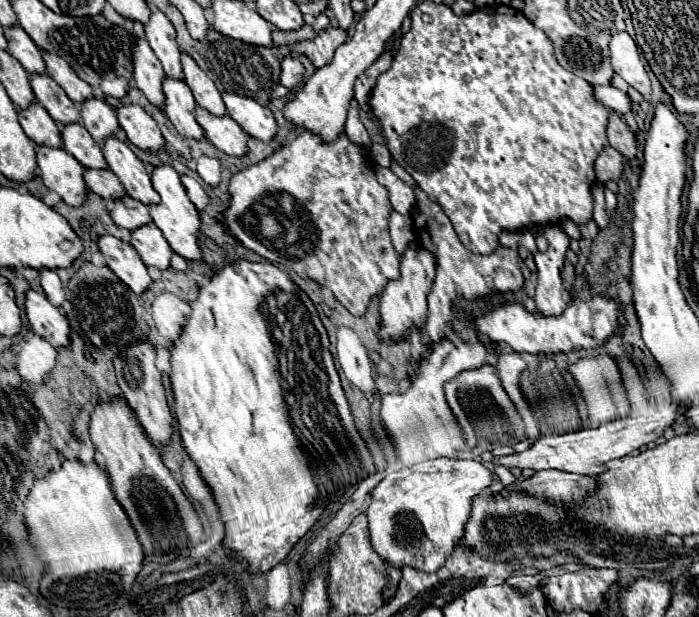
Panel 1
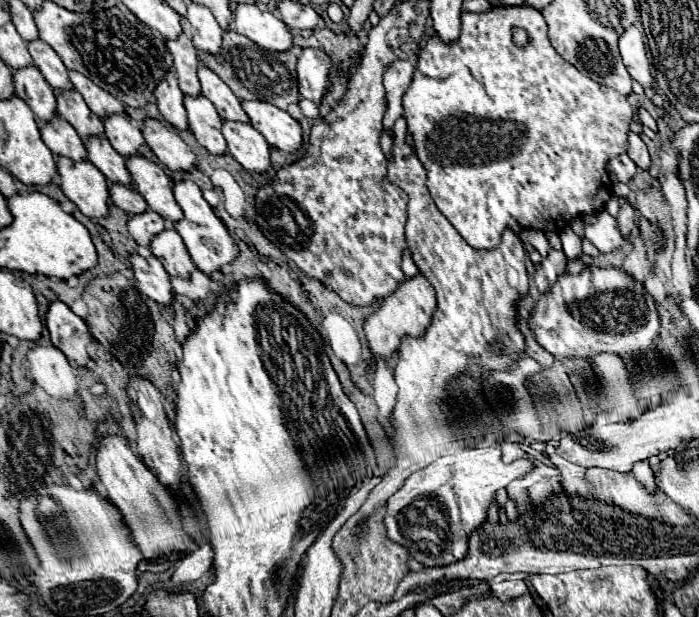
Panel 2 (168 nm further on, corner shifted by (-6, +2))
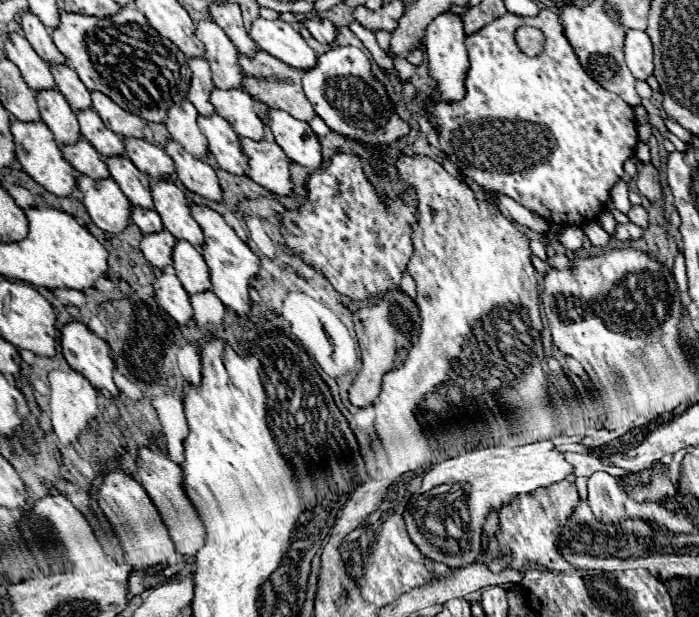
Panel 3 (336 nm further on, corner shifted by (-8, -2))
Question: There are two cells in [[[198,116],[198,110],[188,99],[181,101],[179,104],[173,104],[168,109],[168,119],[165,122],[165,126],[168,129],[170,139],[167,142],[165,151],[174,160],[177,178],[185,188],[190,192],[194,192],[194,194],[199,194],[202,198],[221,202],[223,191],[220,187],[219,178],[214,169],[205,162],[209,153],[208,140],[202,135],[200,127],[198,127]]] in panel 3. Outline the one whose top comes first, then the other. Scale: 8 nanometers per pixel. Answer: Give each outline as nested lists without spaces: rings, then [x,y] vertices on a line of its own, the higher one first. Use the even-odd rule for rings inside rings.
[[[186,99],[168,109],[165,126],[171,140],[198,160],[206,161],[209,153],[208,140],[198,127],[198,116],[198,110]]]
[[[171,139],[167,142],[165,151],[174,160],[177,178],[185,188],[194,194],[199,194],[202,198],[214,202],[222,201],[223,191],[219,178],[207,162],[198,160]]]

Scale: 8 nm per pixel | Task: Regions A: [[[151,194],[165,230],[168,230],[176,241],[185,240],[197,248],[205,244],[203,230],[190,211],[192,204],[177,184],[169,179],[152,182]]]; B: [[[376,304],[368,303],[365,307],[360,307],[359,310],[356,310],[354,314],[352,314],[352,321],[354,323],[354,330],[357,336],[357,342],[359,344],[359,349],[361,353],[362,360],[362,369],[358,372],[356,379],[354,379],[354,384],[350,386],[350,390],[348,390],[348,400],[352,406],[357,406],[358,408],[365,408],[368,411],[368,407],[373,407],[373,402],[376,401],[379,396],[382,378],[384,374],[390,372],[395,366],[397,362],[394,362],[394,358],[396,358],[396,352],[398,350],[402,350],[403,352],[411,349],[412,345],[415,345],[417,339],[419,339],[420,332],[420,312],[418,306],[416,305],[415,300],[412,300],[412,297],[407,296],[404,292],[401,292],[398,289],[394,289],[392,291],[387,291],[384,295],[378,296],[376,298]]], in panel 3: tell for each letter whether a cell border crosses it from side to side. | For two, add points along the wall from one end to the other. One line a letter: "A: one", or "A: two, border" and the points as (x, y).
A: one
B: one

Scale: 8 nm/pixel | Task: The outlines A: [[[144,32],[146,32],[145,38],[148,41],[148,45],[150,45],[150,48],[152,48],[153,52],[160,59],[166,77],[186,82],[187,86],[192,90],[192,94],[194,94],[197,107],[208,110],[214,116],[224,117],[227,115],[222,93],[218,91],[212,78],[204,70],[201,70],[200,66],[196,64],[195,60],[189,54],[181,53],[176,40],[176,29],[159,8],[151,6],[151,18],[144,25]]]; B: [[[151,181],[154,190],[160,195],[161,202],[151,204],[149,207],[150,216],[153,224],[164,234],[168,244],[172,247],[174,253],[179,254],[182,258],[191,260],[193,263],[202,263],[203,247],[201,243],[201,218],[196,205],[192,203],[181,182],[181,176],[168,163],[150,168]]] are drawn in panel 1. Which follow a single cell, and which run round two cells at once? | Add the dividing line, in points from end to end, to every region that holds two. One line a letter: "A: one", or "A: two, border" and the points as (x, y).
A: two, border (181, 53), (180, 64), (184, 80)
B: one

